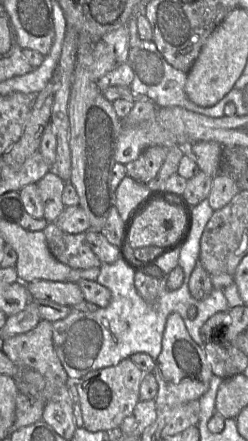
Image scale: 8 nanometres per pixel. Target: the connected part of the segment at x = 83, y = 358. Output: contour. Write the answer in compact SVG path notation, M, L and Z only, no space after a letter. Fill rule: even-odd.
M207 198L194 206L192 230L188 241L180 249L178 262L178 266L184 271L183 284L177 290L168 290L168 275L164 274L160 279L156 303L149 304L139 295L134 285L135 272L122 260L101 264L96 281L110 290L110 303L93 313L72 310L64 319L52 323L54 349L70 380L78 380L91 371L116 366L139 352L147 353L156 360L162 350L162 337L171 313L178 313L182 317L191 338L204 349L201 327L214 314L230 309L221 289L213 288L210 295L203 300L193 298L189 291L191 273L199 262L201 236L213 212ZM190 307L197 308L197 316L194 319L187 316Z

